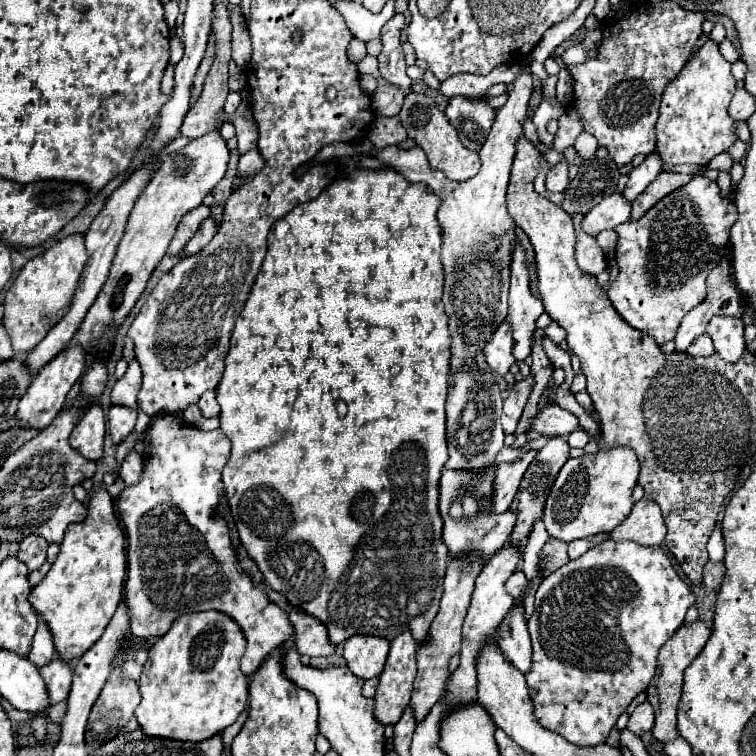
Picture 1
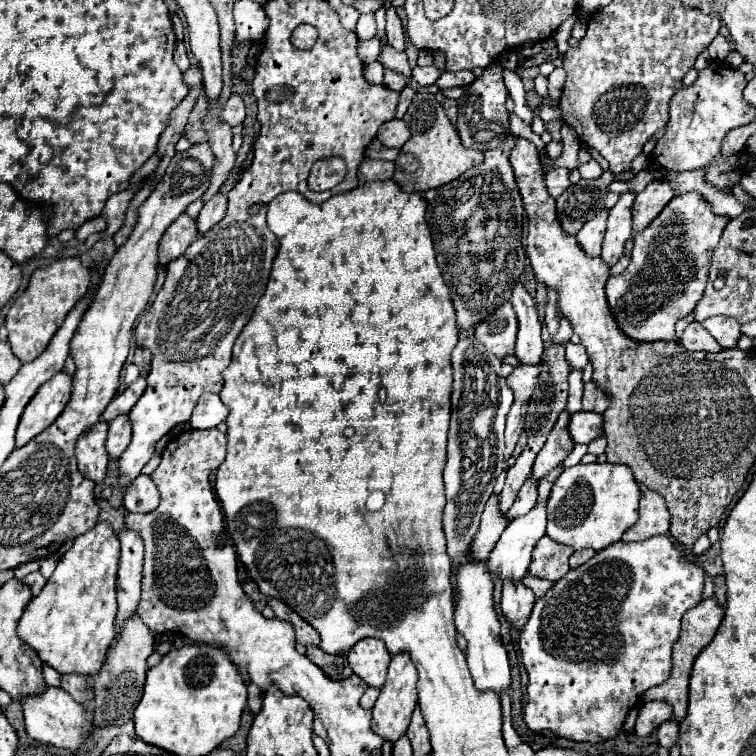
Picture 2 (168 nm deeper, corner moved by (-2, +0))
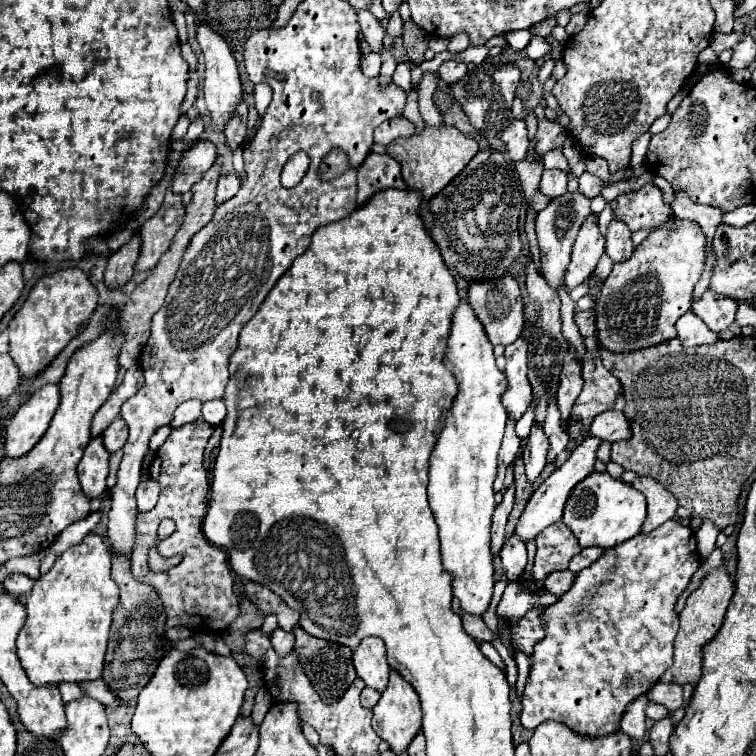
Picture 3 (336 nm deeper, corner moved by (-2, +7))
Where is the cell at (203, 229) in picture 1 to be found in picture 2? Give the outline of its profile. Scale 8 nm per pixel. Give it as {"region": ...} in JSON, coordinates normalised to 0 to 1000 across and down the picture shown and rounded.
{"region":[[[283,258],[278,266],[272,266],[272,271],[267,274],[265,284],[262,284],[262,311],[272,311],[299,282],[299,271],[302,263],[299,258]]]}

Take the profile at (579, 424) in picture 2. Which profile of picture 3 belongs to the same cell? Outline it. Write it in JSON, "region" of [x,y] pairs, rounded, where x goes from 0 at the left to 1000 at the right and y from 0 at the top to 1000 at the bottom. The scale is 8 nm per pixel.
{"region":[[[804,542],[786,553],[780,563],[780,574],[802,585],[820,585],[820,582],[831,582],[836,577],[836,569],[831,553],[820,542]]]}

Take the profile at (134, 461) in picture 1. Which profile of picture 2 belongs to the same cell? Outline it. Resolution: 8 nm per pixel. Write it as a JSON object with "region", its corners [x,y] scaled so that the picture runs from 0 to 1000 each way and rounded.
{"region":[[[183,628],[164,649],[167,676],[201,676],[209,668],[209,647],[196,628]]]}

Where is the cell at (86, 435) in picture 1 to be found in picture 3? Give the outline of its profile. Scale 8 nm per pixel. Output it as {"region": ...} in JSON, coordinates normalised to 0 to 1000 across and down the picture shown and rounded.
{"region":[[[135,577],[119,582],[111,595],[111,603],[103,614],[106,646],[116,659],[130,659],[140,648],[143,630],[143,595],[135,587]]]}

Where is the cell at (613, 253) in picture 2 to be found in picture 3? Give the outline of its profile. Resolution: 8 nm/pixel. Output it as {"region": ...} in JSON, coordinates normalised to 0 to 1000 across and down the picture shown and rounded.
{"region":[[[810,291],[804,299],[804,310],[802,310],[802,333],[812,347],[825,347],[836,339],[839,333],[839,323],[836,323],[836,307],[831,299],[825,299],[823,294]]]}

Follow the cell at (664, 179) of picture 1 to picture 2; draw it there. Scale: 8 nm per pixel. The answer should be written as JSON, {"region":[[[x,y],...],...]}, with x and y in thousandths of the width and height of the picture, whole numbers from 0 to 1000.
{"region":[[[862,239],[852,253],[841,258],[839,279],[836,280],[836,308],[833,316],[827,321],[825,337],[833,336],[837,329],[837,316],[844,306],[857,300],[862,290],[878,276],[878,271],[892,261],[892,247],[886,239]]]}

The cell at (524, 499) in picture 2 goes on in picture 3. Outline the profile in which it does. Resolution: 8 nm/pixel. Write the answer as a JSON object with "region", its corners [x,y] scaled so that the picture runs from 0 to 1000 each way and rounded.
{"region":[[[706,558],[701,577],[696,582],[696,595],[693,595],[693,614],[696,614],[696,630],[698,635],[709,635],[714,624],[722,616],[722,601],[725,601],[725,579],[720,574],[720,566]]]}

